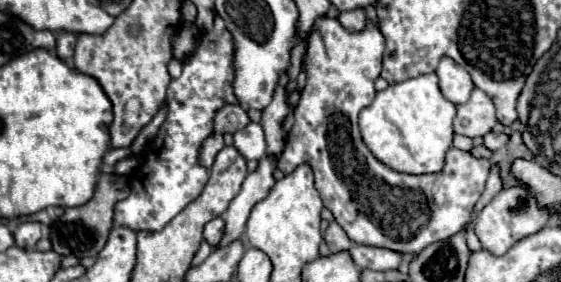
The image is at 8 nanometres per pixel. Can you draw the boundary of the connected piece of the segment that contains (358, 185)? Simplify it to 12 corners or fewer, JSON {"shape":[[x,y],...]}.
{"shape":[[320,16],[278,160],[356,244],[418,254],[472,220],[490,162],[402,174],[358,114],[384,34]]}

